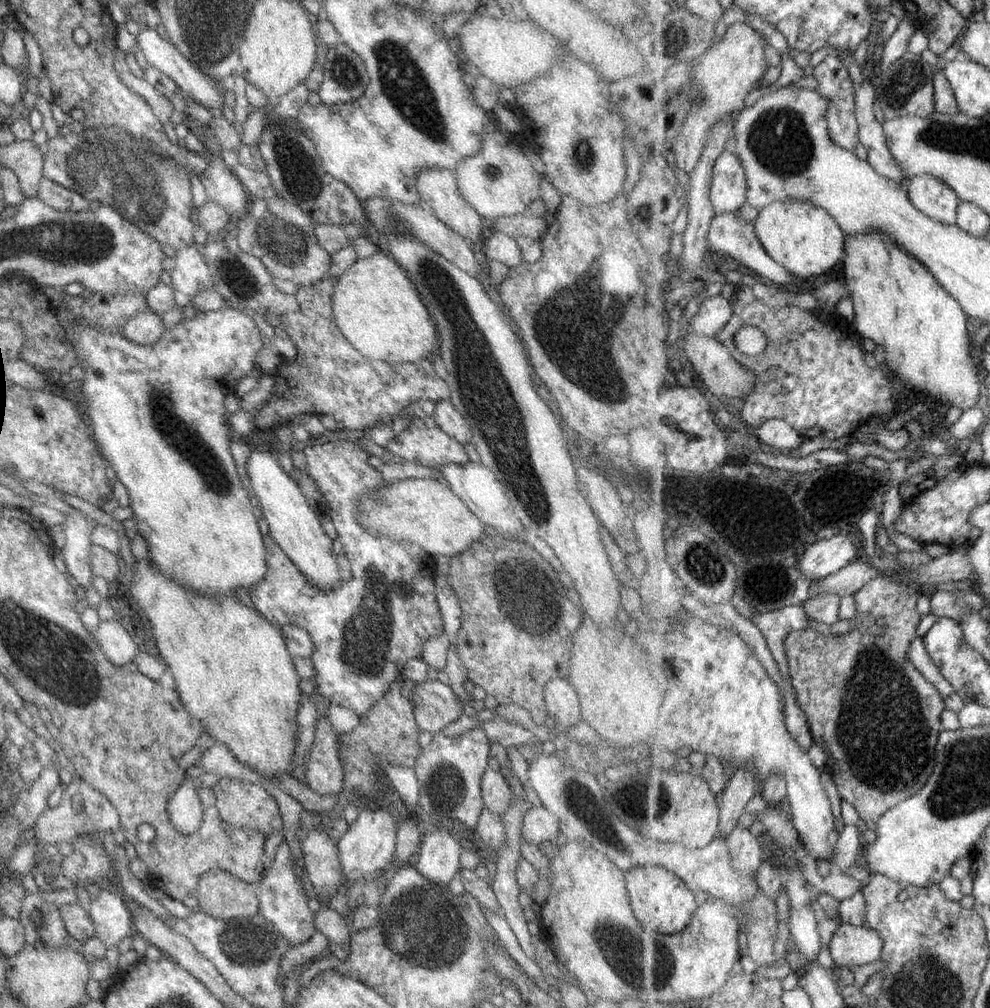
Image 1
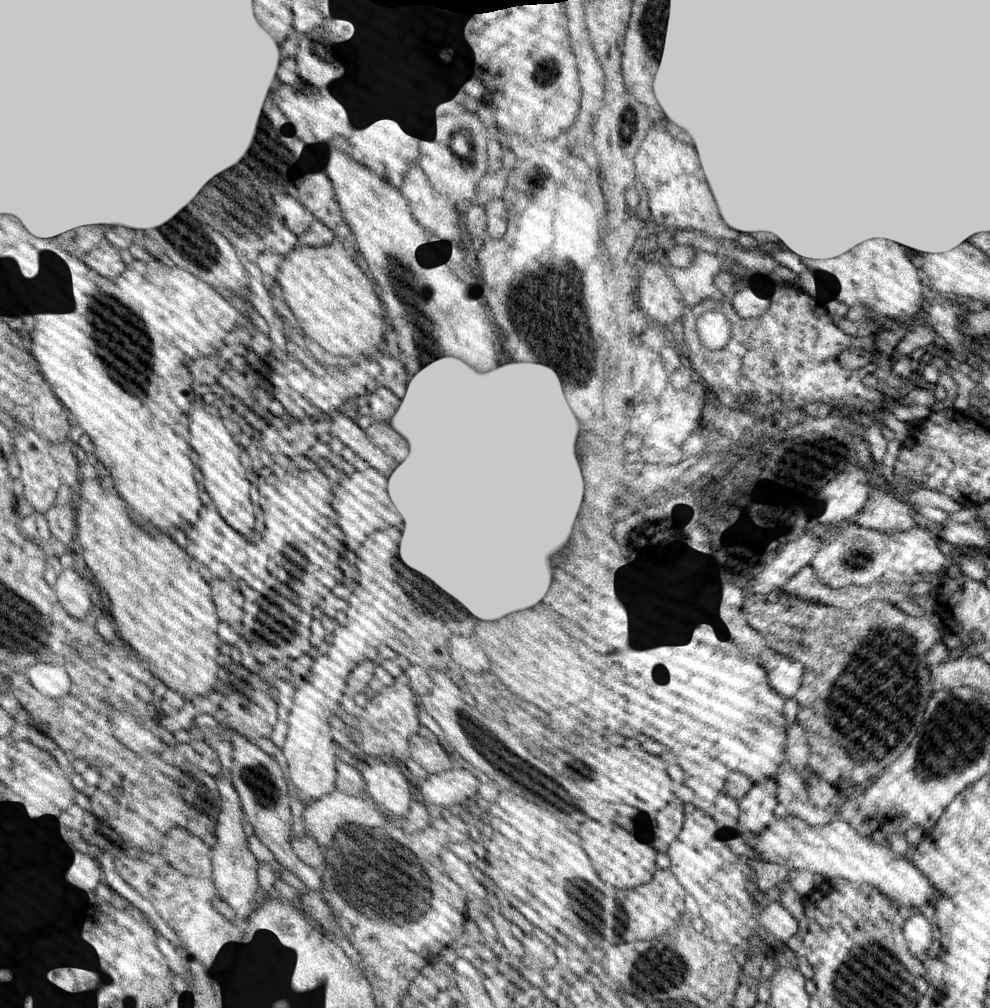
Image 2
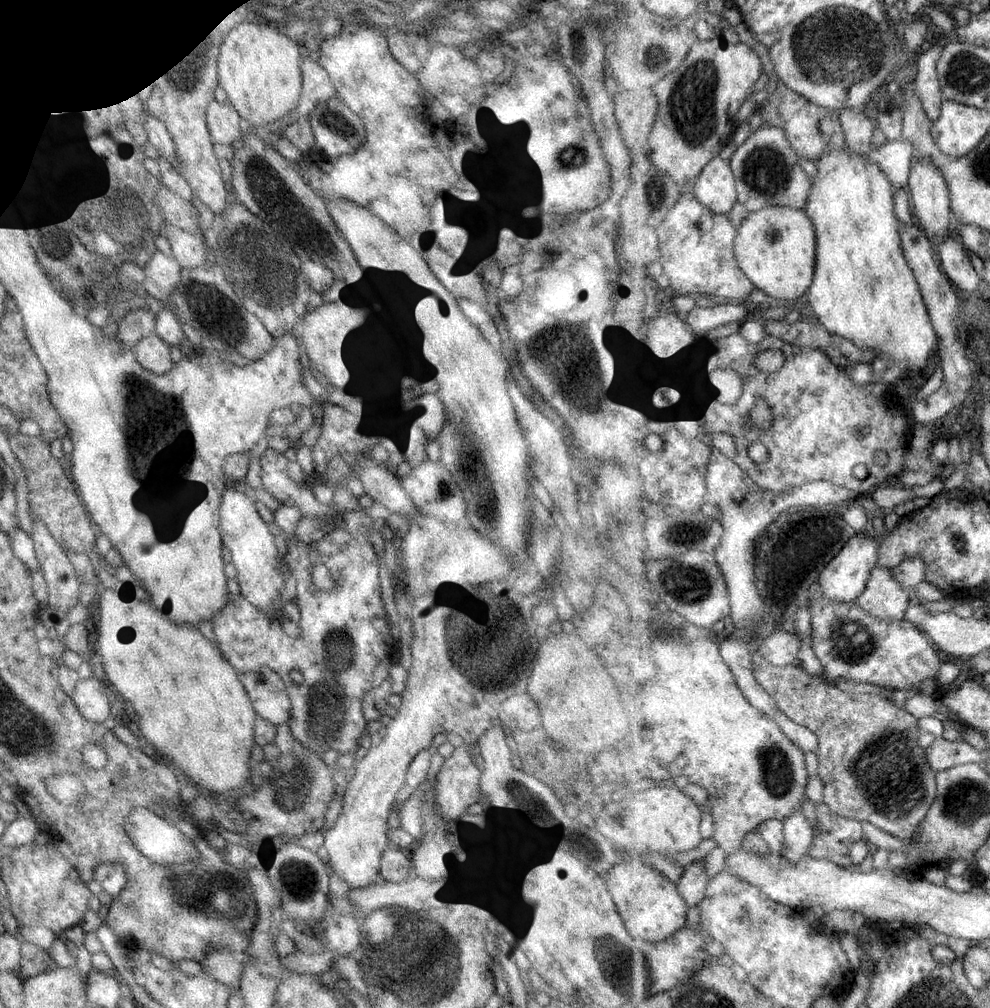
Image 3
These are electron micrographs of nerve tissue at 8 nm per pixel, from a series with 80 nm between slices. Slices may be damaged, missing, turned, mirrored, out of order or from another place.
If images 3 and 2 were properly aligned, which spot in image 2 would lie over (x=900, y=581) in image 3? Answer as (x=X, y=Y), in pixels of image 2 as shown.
(x=903, y=488)

